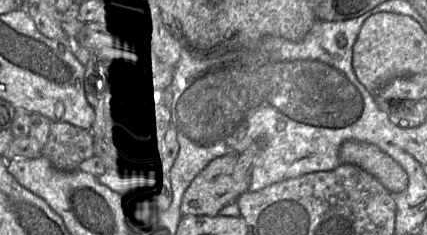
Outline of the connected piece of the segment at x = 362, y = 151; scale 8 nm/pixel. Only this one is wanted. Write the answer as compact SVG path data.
M347 140L339 149L340 163L356 165L373 175L390 193L402 192L408 184L405 170L378 146Z

